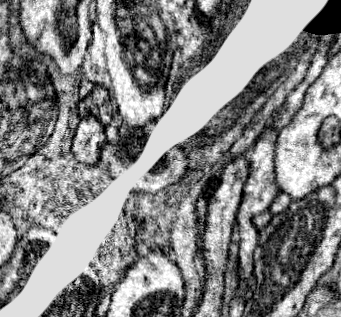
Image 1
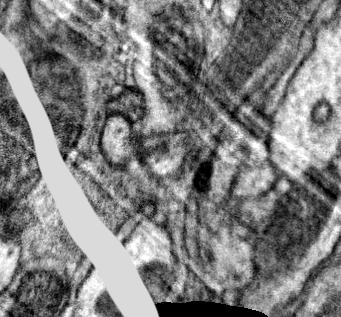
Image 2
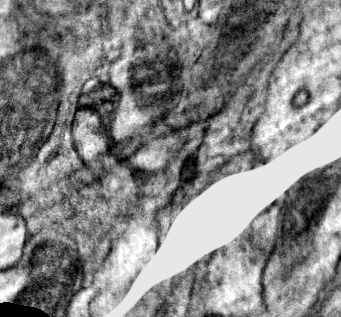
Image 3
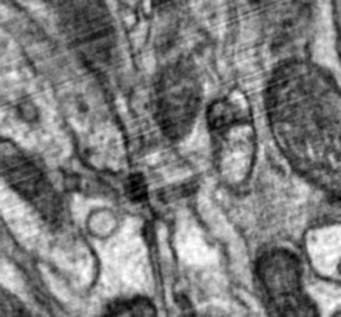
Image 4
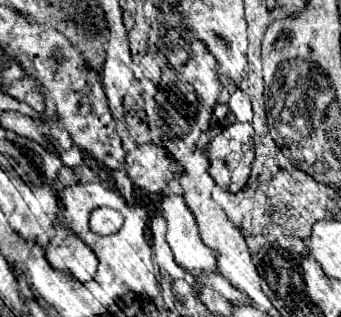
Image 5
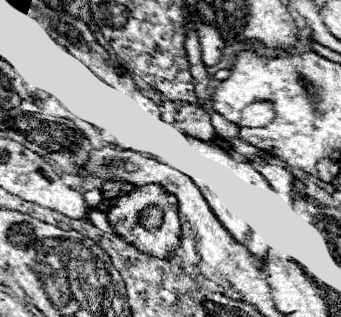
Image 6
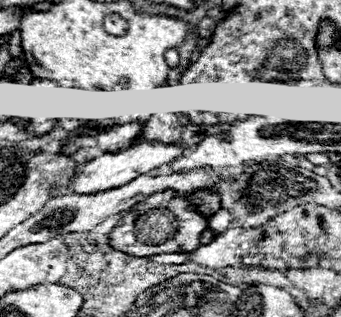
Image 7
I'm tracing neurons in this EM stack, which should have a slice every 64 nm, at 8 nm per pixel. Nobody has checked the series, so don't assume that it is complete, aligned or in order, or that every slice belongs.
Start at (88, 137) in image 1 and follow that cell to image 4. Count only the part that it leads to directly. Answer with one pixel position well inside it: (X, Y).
(235, 146)

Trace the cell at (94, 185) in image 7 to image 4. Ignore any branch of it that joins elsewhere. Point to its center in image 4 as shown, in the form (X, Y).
(203, 262)

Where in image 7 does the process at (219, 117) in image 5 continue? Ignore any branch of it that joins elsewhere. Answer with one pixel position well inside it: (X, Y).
(207, 201)

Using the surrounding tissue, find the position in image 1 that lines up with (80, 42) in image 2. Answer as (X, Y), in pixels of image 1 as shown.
(62, 36)

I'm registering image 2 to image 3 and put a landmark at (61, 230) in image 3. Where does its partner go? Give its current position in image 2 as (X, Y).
(54, 250)

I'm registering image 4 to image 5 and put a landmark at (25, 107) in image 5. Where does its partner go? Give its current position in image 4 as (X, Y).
(25, 115)

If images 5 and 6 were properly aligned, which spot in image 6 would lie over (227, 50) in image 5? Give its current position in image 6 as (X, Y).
(41, 182)

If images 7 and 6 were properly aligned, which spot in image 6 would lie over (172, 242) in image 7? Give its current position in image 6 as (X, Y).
(127, 224)

